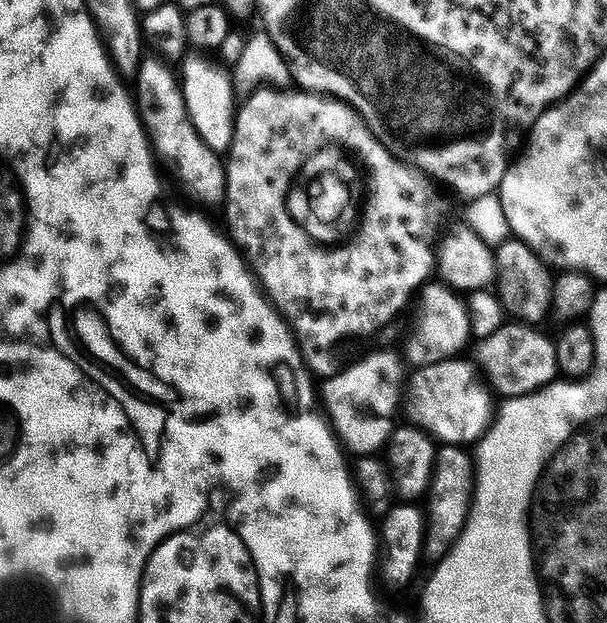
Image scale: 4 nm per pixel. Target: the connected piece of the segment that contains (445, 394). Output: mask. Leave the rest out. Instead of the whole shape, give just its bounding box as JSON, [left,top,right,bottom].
[406,356,494,444]

